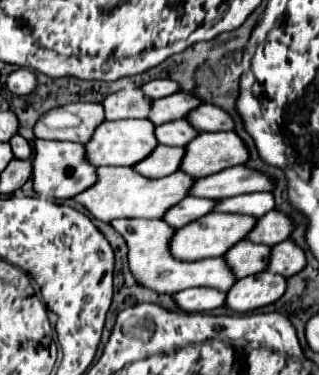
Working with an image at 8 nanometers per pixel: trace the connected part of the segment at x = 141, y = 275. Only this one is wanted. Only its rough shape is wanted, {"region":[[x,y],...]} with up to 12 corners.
{"region":[[164,220],[110,224],[136,284],[160,294],[236,282],[222,258],[174,260]]}

